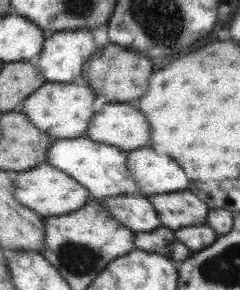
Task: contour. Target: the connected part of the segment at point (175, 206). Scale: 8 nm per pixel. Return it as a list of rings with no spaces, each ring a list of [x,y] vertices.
[[[188,190],[149,195],[146,199],[155,209],[162,226],[171,231],[186,226],[199,226],[205,224],[206,214],[209,208],[202,200],[199,200],[199,197],[195,198],[195,195],[191,194]]]

